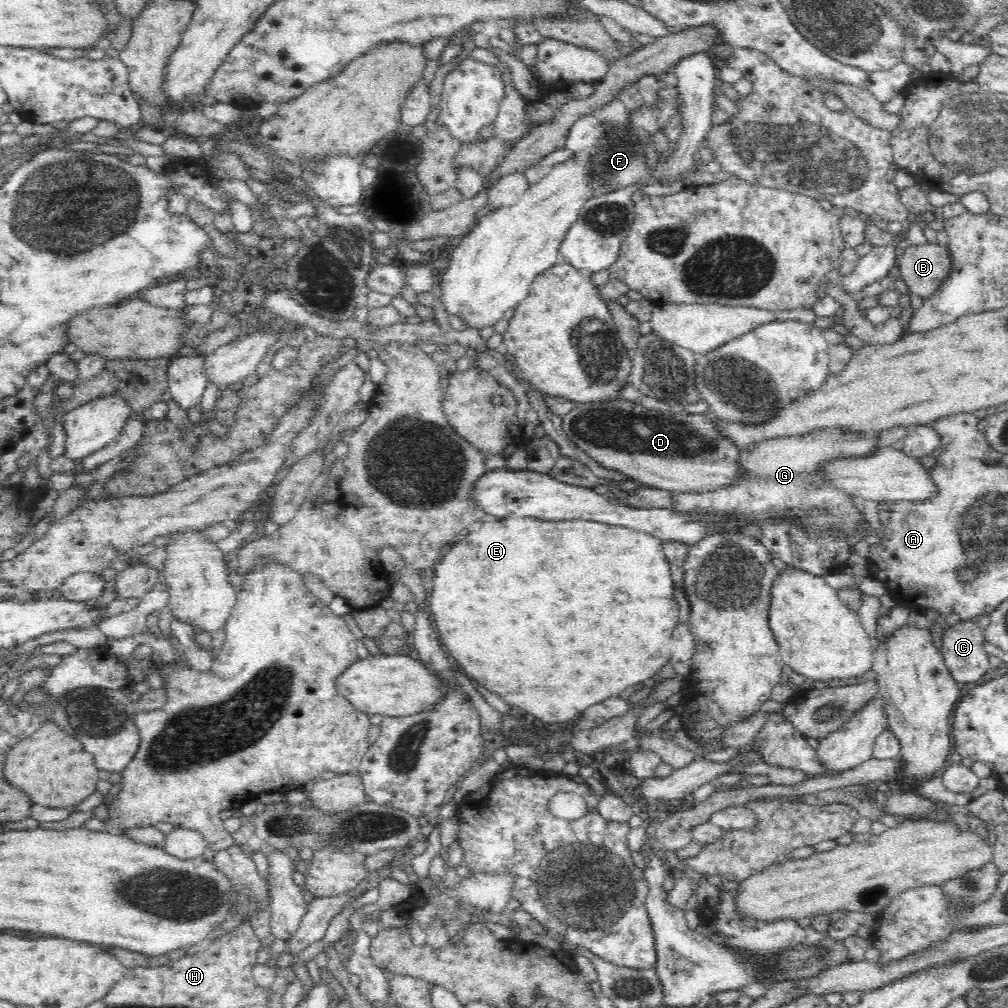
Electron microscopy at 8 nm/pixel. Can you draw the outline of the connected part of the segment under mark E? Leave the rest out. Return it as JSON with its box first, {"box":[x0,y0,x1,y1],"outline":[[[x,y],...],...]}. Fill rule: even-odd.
{"box":[429,518,678,724],"outline":[[[508,518],[496,520],[494,524],[484,523],[478,530],[468,532],[450,550],[447,550],[440,562],[437,562],[436,584],[429,598],[430,610],[440,633],[441,643],[448,648],[450,656],[456,658],[459,669],[476,678],[488,690],[500,694],[508,704],[526,710],[546,724],[566,722],[582,714],[586,708],[600,704],[608,698],[620,696],[626,688],[641,684],[662,672],[670,662],[672,632],[678,626],[678,602],[674,598],[676,587],[670,570],[663,542],[658,538],[639,530],[603,522],[576,519],[575,521],[548,521],[537,518]]]}

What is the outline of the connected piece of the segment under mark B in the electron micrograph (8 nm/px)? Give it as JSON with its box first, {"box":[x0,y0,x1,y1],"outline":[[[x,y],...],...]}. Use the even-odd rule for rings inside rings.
{"box":[895,242,952,298],"outline":[[[918,242],[905,245],[898,256],[895,271],[907,284],[908,292],[920,298],[930,298],[952,268],[948,246]]]}

